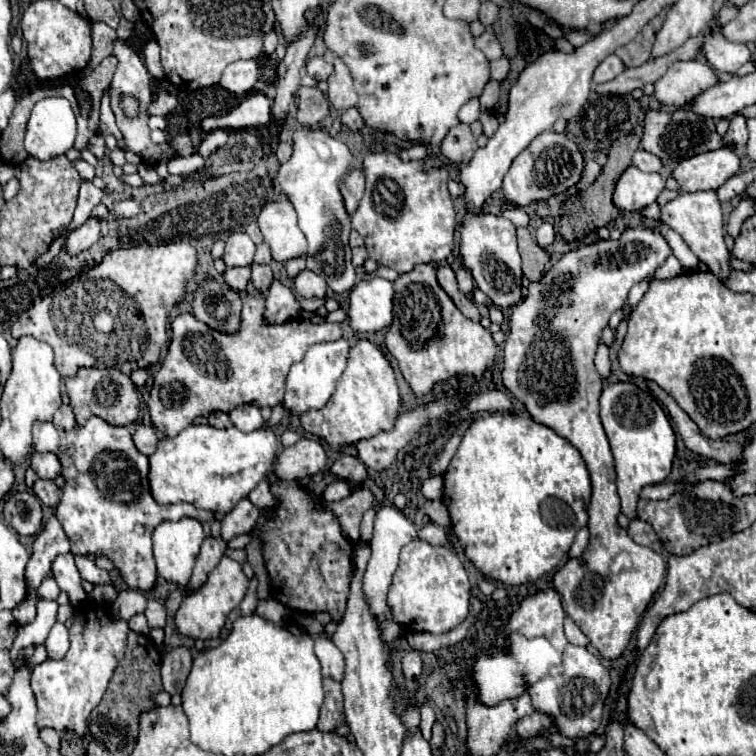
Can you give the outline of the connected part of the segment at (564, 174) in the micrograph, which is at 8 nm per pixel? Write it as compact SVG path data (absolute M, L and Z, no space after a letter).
M547 130L539 134L511 164L509 172L503 178L503 194L515 206L527 206L537 200L547 200L555 194L561 194L575 186L583 172L583 156L577 144L565 134Z

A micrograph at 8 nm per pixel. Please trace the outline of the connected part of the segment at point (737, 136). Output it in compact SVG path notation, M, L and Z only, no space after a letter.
M733 114L729 122L729 130L723 136L727 146L731 146L739 156L745 156L745 142L747 142L747 118L743 114Z

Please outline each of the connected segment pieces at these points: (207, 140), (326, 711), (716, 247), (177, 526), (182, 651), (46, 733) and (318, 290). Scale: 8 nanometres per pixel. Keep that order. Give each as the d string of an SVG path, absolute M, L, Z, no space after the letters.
M213 130L203 138L203 142L199 146L199 154L203 156L203 160L207 160L213 154L213 150L225 146L225 142L227 142L227 132L225 130Z
M323 678L323 690L325 690L325 702L321 706L321 716L319 716L317 730L331 732L337 726L343 726L345 724L341 684L335 682L333 678Z
M715 190L707 192L681 192L675 200L667 202L661 208L661 222L667 224L671 230L675 230L691 248L691 252L707 264L709 272L713 272L719 280L727 280L731 274L729 268L729 256L731 252L725 246L723 240L723 218L721 218L721 204Z
M195 518L161 522L153 532L153 554L159 576L177 586L185 586L203 540L203 526Z
M177 648L163 654L161 678L163 678L163 690L167 694L171 696L181 694L189 672L191 672L191 652L187 648Z
M43 728L43 730L41 730L41 740L43 740L49 748L59 748L59 744L61 744L61 736L59 736L53 728Z
M303 270L297 278L295 278L295 290L299 296L303 298L325 298L325 290L327 290L327 282L317 276L311 270Z

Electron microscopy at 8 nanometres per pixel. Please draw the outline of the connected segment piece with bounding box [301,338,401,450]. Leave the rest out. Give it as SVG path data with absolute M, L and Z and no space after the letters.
M361 338L351 350L347 368L337 382L337 390L323 410L307 410L301 414L301 426L307 434L319 436L333 450L341 450L345 444L371 438L381 430L391 430L399 416L401 394L393 366L389 358L367 338Z

